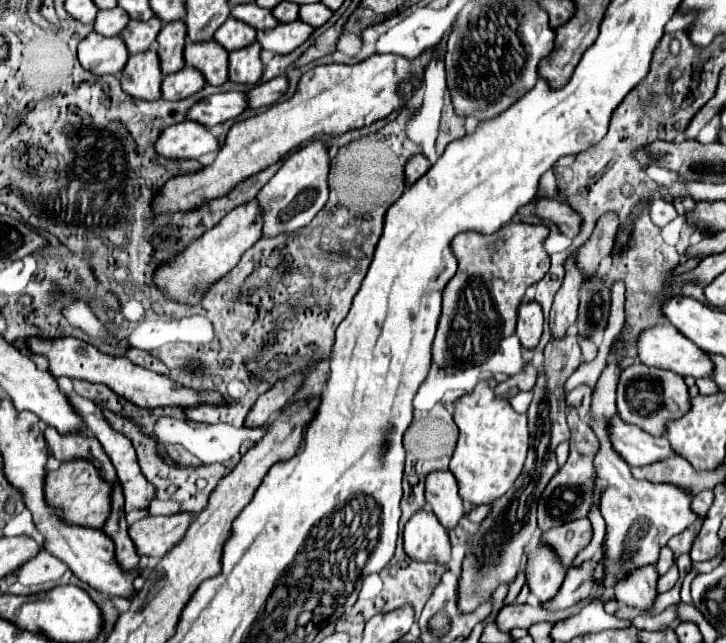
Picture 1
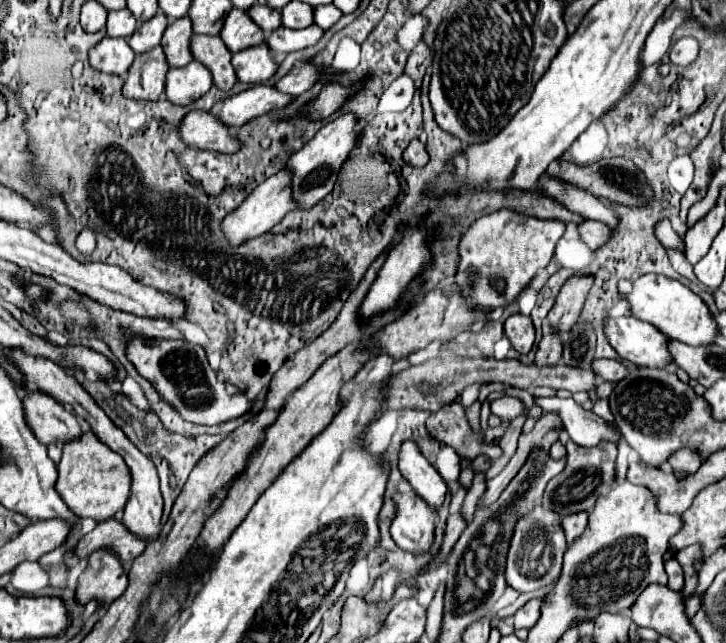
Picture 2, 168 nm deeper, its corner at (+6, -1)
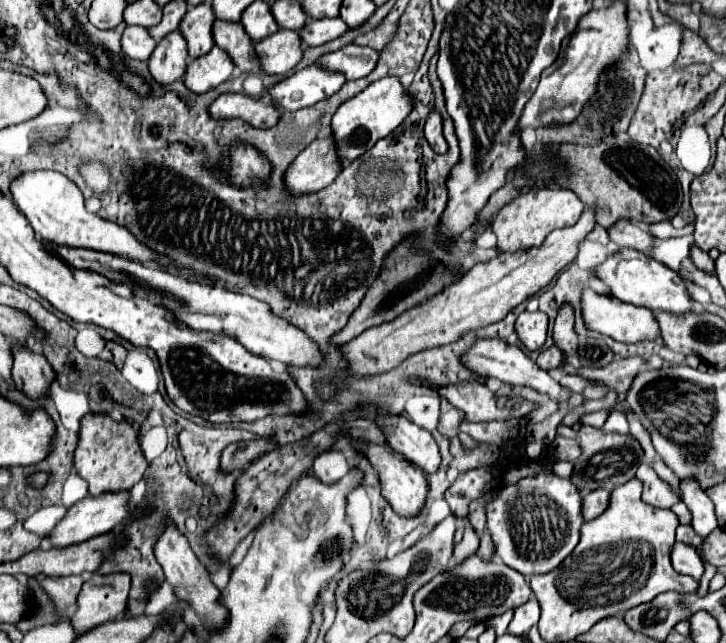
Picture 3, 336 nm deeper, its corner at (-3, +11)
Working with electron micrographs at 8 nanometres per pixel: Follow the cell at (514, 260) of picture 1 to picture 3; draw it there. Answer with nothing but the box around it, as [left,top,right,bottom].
[491,186,583,252]

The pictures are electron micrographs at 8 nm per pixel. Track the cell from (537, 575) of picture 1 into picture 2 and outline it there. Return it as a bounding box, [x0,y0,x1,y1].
[506,504,566,592]

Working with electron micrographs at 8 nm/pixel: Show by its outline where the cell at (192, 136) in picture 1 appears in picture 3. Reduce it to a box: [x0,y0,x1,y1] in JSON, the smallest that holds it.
[207,94,281,128]

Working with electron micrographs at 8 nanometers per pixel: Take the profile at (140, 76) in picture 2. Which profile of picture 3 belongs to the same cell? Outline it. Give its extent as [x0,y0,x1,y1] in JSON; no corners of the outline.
[147,30,187,84]

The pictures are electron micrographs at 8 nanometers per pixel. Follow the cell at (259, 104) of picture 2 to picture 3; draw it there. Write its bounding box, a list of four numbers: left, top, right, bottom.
[267,66,343,110]

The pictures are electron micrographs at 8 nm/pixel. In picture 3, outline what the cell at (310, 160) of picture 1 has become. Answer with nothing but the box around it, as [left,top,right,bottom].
[331,78,411,162]

